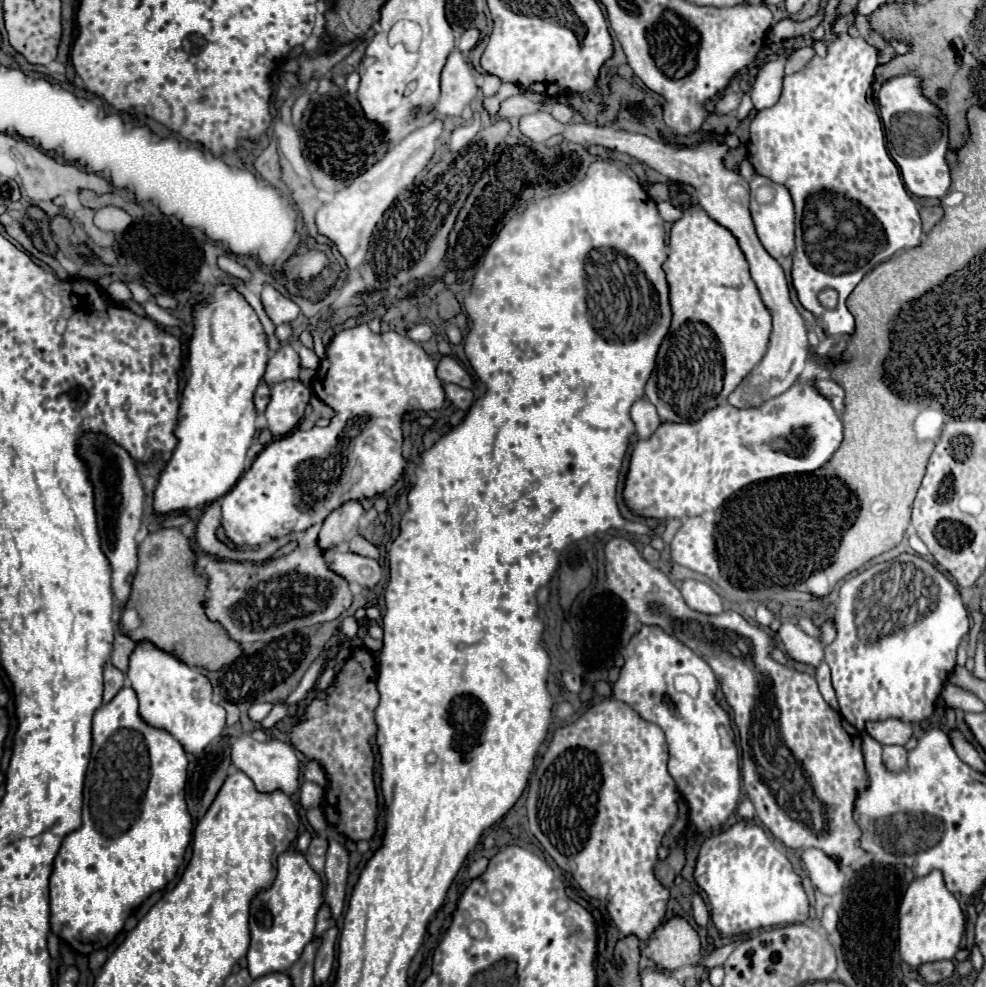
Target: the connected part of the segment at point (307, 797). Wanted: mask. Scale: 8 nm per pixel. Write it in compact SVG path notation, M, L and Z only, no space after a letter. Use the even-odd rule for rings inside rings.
M303 782L299 791L300 803L305 809L319 806L324 790L317 784Z

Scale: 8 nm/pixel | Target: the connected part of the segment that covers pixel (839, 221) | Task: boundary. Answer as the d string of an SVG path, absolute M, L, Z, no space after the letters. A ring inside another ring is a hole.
M838 18L834 24L832 24L832 30L836 32L836 38L830 42L828 46L828 54L826 58L820 58L820 56L814 56L808 66L792 76L786 76L784 78L784 90L782 90L782 96L778 100L778 104L774 104L772 108L766 108L766 110L760 110L752 124L750 124L750 148L748 148L748 156L750 156L750 162L754 166L754 170L766 178L770 178L772 182L776 184L782 184L790 190L792 194L792 200L794 200L794 208L796 208L796 250L794 250L794 264L792 264L792 284L798 292L798 298L802 302L804 308L808 308L812 314L816 316L824 316L828 328L826 332L834 338L834 346L838 346L848 334L854 332L854 316L848 312L846 308L846 298L848 294L854 290L854 286L874 268L878 266L880 262L892 258L898 250L904 250L904 248L914 248L920 244L922 240L922 222L920 222L920 214L918 214L918 208L916 208L916 202L912 200L912 196L906 192L904 188L904 182L900 178L900 172L896 168L896 164L892 162L892 158L888 156L888 150L886 150L886 140L884 140L884 128L882 128L882 120L878 116L878 106L872 98L872 80L874 80L874 68L878 66L878 52L876 48L868 46L864 38L852 38L848 34L848 26L850 26L852 18ZM822 288L834 288L838 292L838 306L834 310L830 308L824 308L820 306L818 302L818 294Z

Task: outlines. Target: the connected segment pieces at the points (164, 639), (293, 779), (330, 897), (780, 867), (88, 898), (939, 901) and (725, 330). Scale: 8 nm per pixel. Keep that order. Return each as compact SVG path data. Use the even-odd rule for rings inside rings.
M162 528L148 534L138 544L138 570L132 580L132 594L126 606L140 612L144 624L134 632L124 632L130 640L148 640L164 652L172 652L190 668L220 670L232 664L240 654L240 646L228 638L224 628L210 622L200 604L206 594L206 580L194 574L194 554L186 536L174 528Z
M244 734L244 736L240 736L240 738L236 738L232 742L232 764L252 778L258 792L268 794L268 792L280 790L280 792L284 792L288 796L298 792L298 786L300 786L300 762L298 762L296 752L292 750L292 746L288 746L282 740L258 742L250 734Z
M330 842L328 856L326 856L326 878L328 878L326 902L328 902L334 918L340 916L342 906L344 906L346 874L348 874L348 850L340 848L340 844L336 844L336 842Z
M738 822L730 830L706 838L694 878L698 888L708 894L712 922L726 936L808 920L810 904L800 876L758 824Z
M124 686L108 704L102 704L96 714L94 714L94 726L92 726L92 756L86 772L86 782L84 782L84 808L82 808L82 826L68 834L54 858L52 874L50 874L50 926L52 932L66 940L76 952L80 954L90 954L94 950L106 948L116 934L122 930L126 918L156 890L164 890L168 882L172 882L184 862L184 852L190 844L192 836L192 818L186 808L184 800L184 788L186 788L186 770L188 770L188 756L184 748L168 734L166 730L158 730L148 726L140 714L138 714L138 698L136 692L130 686Z
M932 870L922 878L914 878L902 898L898 912L898 950L904 962L910 966L920 966L922 962L950 960L958 952L964 934L964 914L944 884L940 870Z
M698 204L682 208L682 218L672 224L668 260L662 264L670 284L672 326L664 338L656 368L646 384L646 398L656 406L658 416L668 422L696 422L708 408L726 402L728 394L762 360L770 340L772 316L750 278L748 262L728 228L716 224Z

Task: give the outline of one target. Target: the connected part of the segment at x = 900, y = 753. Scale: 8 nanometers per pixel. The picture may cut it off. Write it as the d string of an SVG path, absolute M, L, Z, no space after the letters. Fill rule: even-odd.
M884 746L884 766L890 772L900 772L906 768L906 750L902 746Z

